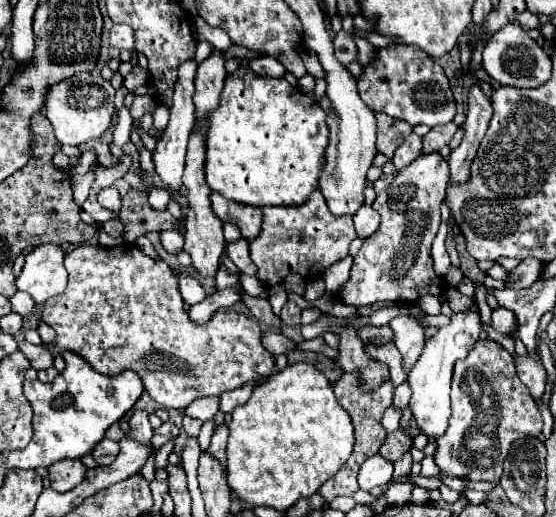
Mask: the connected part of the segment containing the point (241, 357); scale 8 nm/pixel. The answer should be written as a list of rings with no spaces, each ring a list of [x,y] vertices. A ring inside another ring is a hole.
[[[81,244],[65,254],[65,268],[69,272],[65,292],[43,304],[43,320],[57,334],[53,344],[45,344],[53,356],[75,352],[97,372],[111,376],[123,370],[135,370],[149,396],[163,408],[175,410],[185,410],[197,398],[219,396],[221,392],[241,388],[275,370],[275,356],[263,348],[263,330],[257,320],[239,312],[221,310],[205,326],[193,324],[183,308],[183,298],[169,264],[145,256],[135,244],[121,244],[115,248]]]

